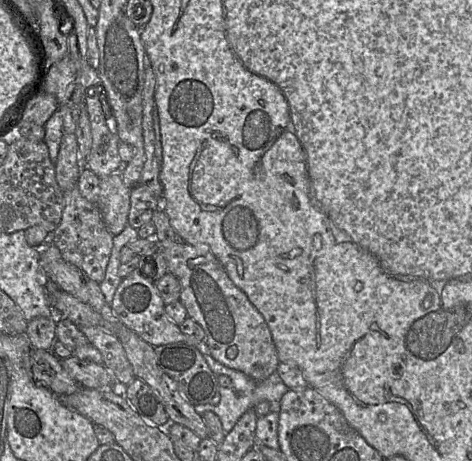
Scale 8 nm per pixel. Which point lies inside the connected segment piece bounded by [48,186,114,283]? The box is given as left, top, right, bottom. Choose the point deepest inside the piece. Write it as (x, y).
(82, 238)

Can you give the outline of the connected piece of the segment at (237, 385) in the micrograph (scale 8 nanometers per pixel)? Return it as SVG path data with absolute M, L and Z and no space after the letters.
M204 355L211 370L217 375L227 376L232 385L228 387L219 387L221 399L218 404L199 404L195 406L195 410L202 415L206 411L215 413L222 424L226 433L231 431L239 418L249 409L255 408L261 401L281 401L283 395L290 389L281 380L278 373L275 371L267 379L263 381L256 381L253 378L245 375L243 372L226 367L225 365L216 361L211 355Z

